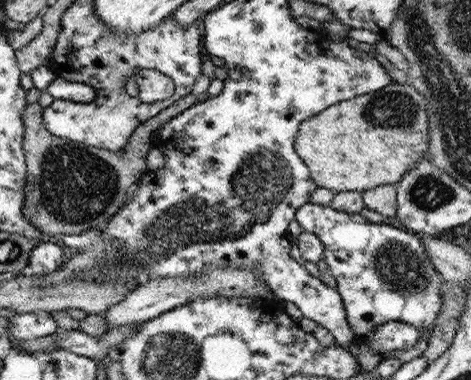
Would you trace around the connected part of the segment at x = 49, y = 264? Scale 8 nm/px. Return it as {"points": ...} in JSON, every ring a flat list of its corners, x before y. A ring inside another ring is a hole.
{"points":[[44,238,28,253,26,272,40,275,57,270,67,255,68,252,60,244]]}

